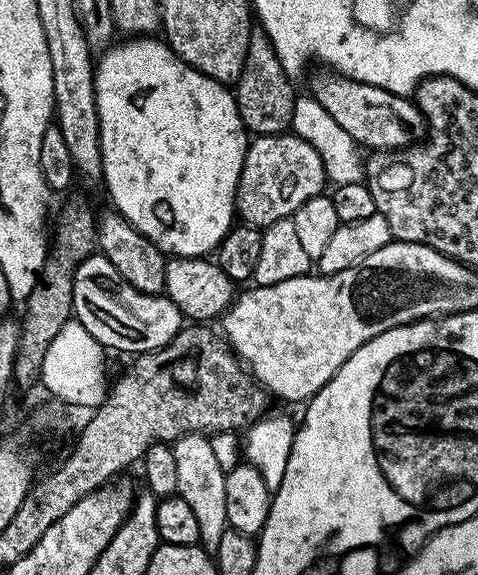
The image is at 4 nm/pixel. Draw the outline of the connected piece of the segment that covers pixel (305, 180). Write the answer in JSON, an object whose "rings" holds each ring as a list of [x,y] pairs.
{"rings":[[[293,133],[255,136],[247,144],[244,165],[238,182],[235,210],[247,226],[265,229],[278,220],[293,216],[294,212],[304,202],[321,194],[325,190],[324,185],[327,186],[327,183],[328,180],[320,155],[312,145],[299,136]]]}

